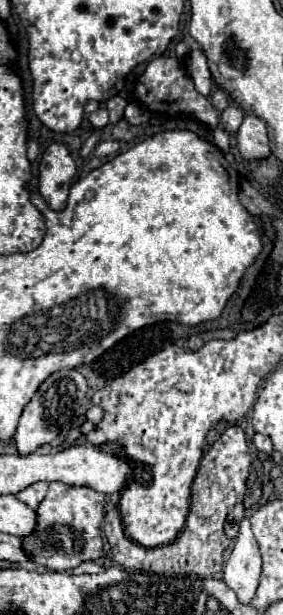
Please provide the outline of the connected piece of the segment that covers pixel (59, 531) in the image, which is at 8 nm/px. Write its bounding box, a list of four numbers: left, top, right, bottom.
[23,485,105,571]

